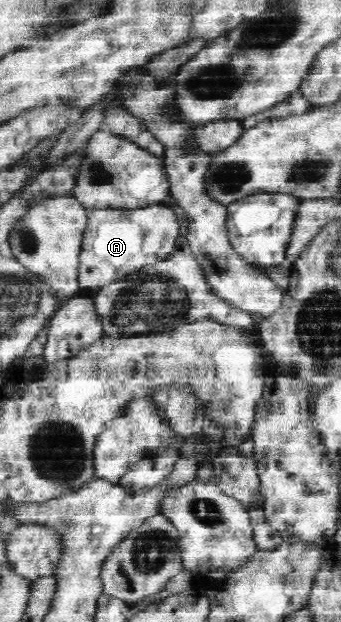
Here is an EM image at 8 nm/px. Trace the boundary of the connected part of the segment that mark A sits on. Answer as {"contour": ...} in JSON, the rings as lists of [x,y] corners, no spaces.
{"contour":[[[163,203],[135,208],[89,209],[79,254],[78,285],[81,289],[103,288],[145,266],[162,261],[175,248],[179,226],[173,209]]]}

